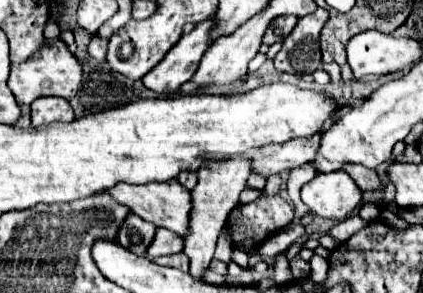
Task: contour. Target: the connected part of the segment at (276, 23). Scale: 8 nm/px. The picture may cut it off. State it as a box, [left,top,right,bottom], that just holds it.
[263,17,293,45]

